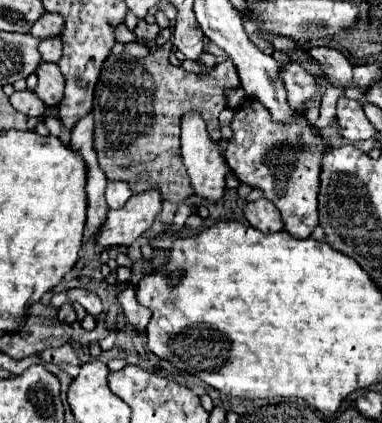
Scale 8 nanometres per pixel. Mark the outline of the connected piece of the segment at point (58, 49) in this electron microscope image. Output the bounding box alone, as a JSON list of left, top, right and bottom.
[38,38,62,62]

